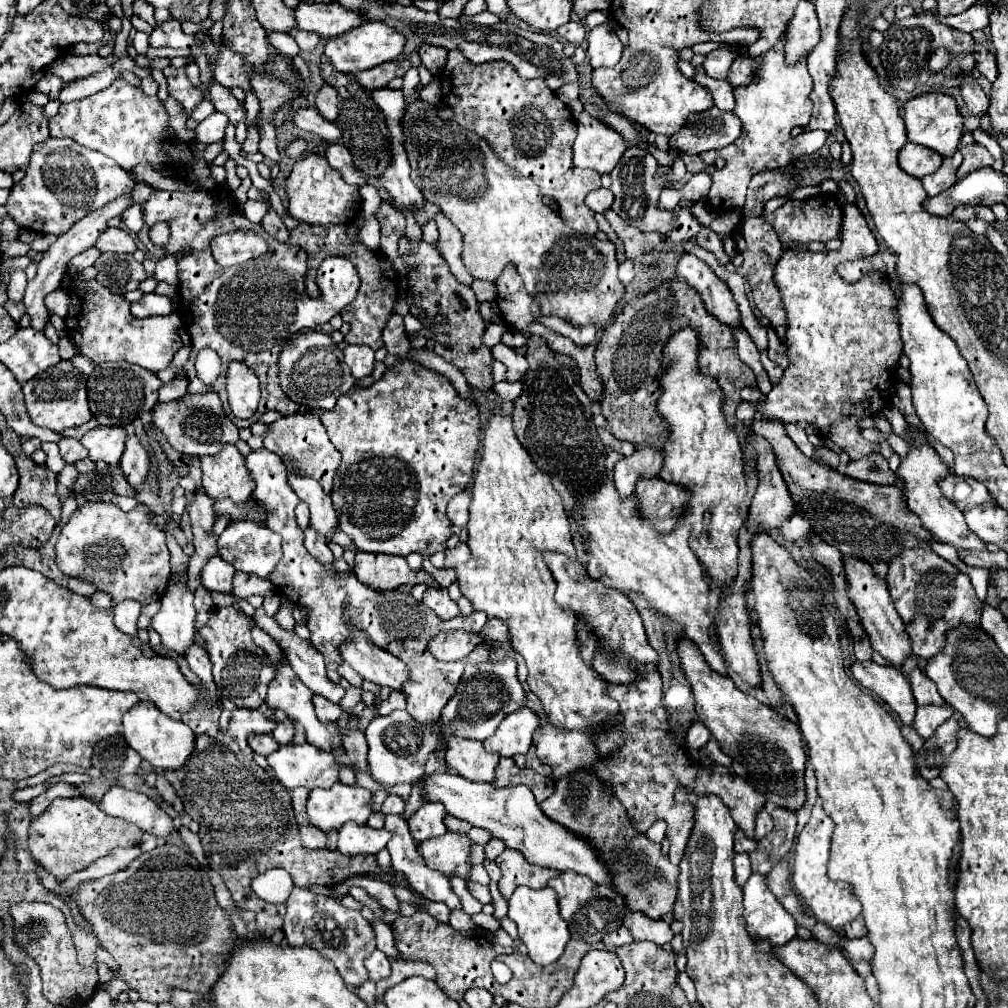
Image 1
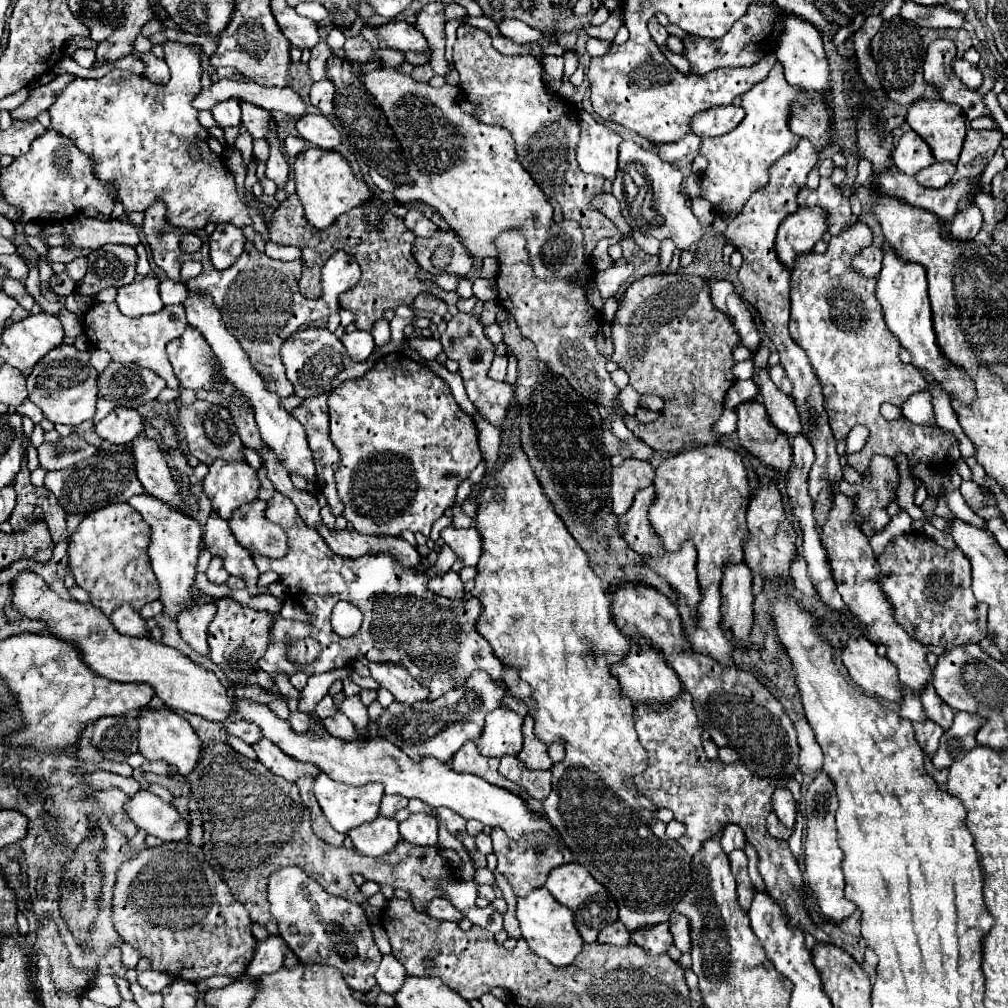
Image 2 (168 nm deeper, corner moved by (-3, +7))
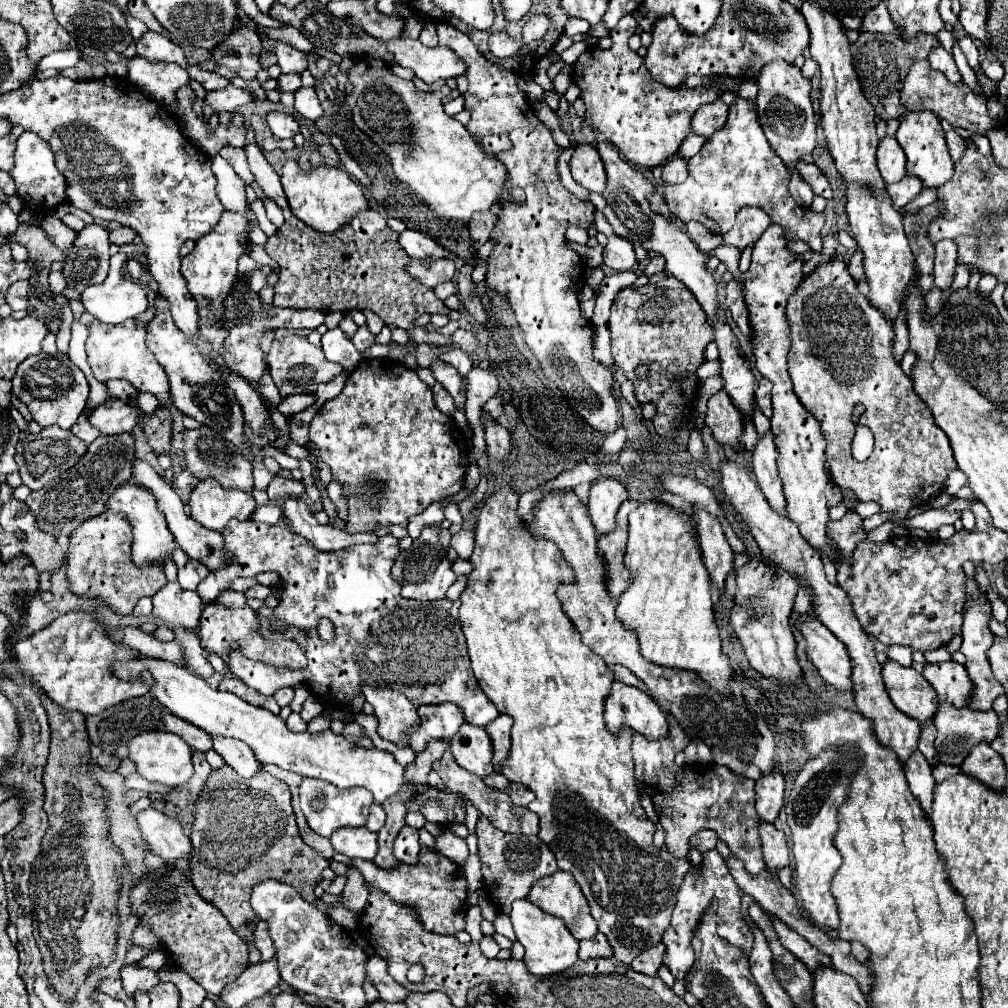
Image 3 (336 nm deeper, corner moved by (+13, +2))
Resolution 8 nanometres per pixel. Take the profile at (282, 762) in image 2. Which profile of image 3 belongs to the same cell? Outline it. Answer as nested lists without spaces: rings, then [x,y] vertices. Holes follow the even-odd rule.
[[[216,736],[212,748],[226,760],[228,766],[232,766],[244,778],[252,778],[256,772],[262,770],[262,764],[252,754],[252,750],[248,748],[248,744],[236,740],[236,738]]]

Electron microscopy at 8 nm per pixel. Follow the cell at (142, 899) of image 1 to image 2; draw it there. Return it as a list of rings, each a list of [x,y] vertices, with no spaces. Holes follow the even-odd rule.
[[[186,841],[174,843],[168,849],[164,849],[164,845],[144,849],[140,855],[126,861],[118,869],[112,919],[124,941],[134,945],[142,957],[152,959],[152,969],[194,983],[212,975],[238,977],[242,971],[246,971],[256,949],[248,911],[240,901],[234,899],[220,875],[206,863],[202,849]]]

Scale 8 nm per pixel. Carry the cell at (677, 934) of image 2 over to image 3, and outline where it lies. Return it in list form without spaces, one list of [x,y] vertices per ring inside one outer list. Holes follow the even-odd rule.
[[[710,850],[710,852],[704,854],[699,873],[694,874],[694,872],[688,871],[688,876],[684,878],[684,884],[680,886],[680,892],[678,892],[678,902],[676,902],[674,912],[672,912],[672,922],[666,928],[666,932],[662,934],[662,944],[666,946],[664,964],[678,978],[684,978],[688,968],[694,964],[694,952],[690,948],[690,938],[692,938],[692,932],[696,928],[696,920],[700,920],[698,912],[702,912],[710,904],[708,900],[712,900],[712,898],[718,900],[718,910],[716,910],[716,914],[718,914],[718,934],[722,938],[726,938],[730,944],[744,948],[746,954],[752,948],[752,934],[748,930],[746,920],[740,916],[742,892],[740,892],[740,888],[736,888],[736,882],[732,880],[728,866],[726,866],[726,860],[720,856],[720,852]]]

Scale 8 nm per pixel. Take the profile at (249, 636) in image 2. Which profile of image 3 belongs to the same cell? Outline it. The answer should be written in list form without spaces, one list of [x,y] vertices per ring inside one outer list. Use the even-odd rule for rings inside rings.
[[[216,602],[206,604],[202,610],[202,618],[200,618],[200,642],[208,652],[214,652],[222,658],[228,658],[230,652],[240,652],[246,658],[264,662],[268,666],[274,668],[290,668],[290,670],[302,670],[308,664],[306,652],[304,648],[294,642],[294,640],[280,640],[280,642],[272,642],[272,640],[264,640],[264,636],[258,630],[258,618],[256,612],[250,606],[244,608],[224,608]]]

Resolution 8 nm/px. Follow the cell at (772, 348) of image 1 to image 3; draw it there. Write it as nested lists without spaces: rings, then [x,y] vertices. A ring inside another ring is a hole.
[[[757,405],[753,415],[753,420],[759,436],[763,436],[768,430],[770,430],[770,420],[764,416]]]

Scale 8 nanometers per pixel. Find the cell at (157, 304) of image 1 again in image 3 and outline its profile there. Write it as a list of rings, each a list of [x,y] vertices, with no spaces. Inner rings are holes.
[[[122,252],[111,256],[108,280],[82,292],[84,308],[100,322],[120,324],[128,318],[140,316],[148,308],[144,286],[132,280],[122,280],[122,266],[126,261]]]

